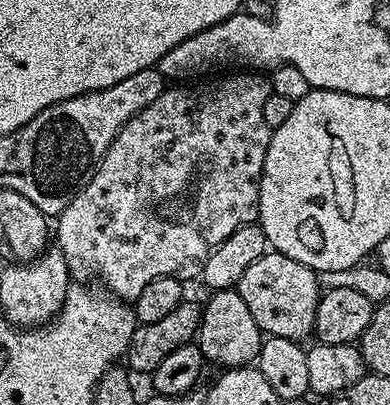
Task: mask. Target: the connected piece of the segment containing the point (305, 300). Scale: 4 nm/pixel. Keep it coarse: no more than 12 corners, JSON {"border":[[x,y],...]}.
{"border":[[268,251],[236,288],[263,334],[313,334],[318,274]]}

